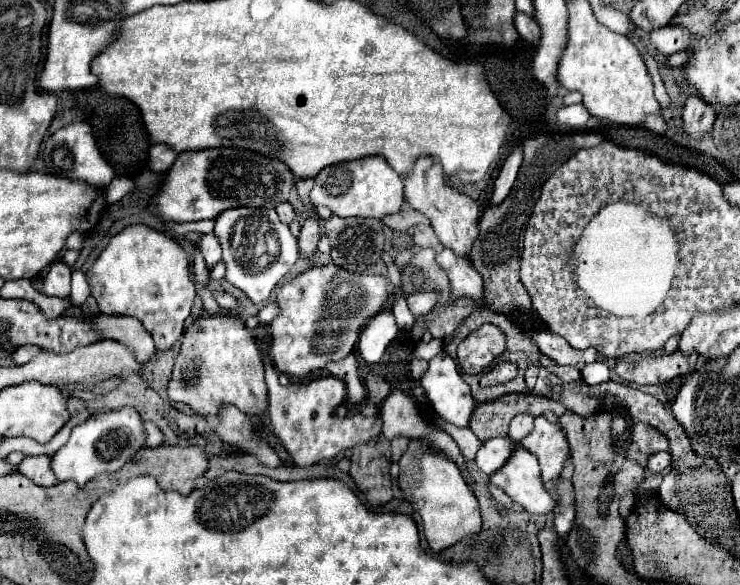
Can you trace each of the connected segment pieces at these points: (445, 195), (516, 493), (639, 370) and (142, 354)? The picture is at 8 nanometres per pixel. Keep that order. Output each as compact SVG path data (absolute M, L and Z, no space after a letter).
M423 157L417 161L413 173L409 173L405 179L405 199L413 209L425 213L431 219L431 225L443 247L451 249L459 257L469 257L473 243L479 237L479 205L445 183L443 169L435 159Z
M519 443L515 445L505 465L489 477L489 483L503 489L515 503L525 507L529 513L543 515L555 511L557 507L557 501L545 491L541 483L537 457L523 449Z
M679 349L669 355L667 353L661 353L661 355L636 353L620 358L615 365L615 373L627 383L633 381L637 385L657 385L677 375L693 371L695 361L697 361L697 353L687 355Z
M103 315L95 321L95 329L101 331L103 339L115 339L135 349L135 357L141 365L147 363L157 351L153 337L143 329L143 325L135 317Z

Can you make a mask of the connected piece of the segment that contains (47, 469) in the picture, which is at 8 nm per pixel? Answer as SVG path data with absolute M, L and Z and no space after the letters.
M37 455L37 457L25 457L19 463L19 473L29 477L33 483L43 485L43 487L53 487L57 485L55 475L51 473L51 459L47 455Z

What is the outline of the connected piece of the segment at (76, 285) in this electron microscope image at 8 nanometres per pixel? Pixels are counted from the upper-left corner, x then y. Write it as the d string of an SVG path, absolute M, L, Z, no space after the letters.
M73 271L73 277L71 277L71 303L81 307L87 297L89 297L89 285L85 281L85 273L83 271Z

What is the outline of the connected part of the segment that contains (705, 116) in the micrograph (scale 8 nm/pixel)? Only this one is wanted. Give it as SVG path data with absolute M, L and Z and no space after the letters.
M689 95L683 107L683 129L697 139L703 133L711 131L713 121L715 121L715 109L697 95Z

